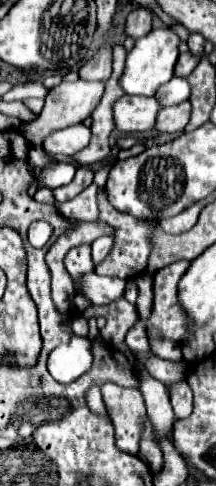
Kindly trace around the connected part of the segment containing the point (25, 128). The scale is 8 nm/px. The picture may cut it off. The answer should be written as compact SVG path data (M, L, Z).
M80 78L76 82L62 82L56 88L48 90L46 104L44 104L44 110L38 116L38 120L30 122L30 124L20 124L20 132L24 134L24 138L32 146L40 146L48 132L54 132L54 130L60 130L60 128L68 128L70 124L78 124L84 118L88 118L94 112L94 108L98 106L102 94L104 94L104 82L100 82L100 80L90 82L90 80L82 80Z

